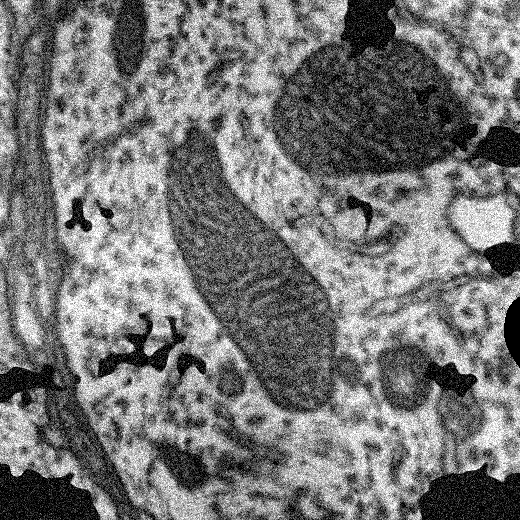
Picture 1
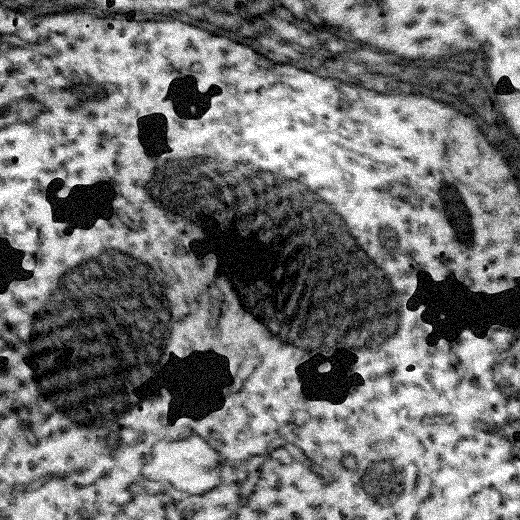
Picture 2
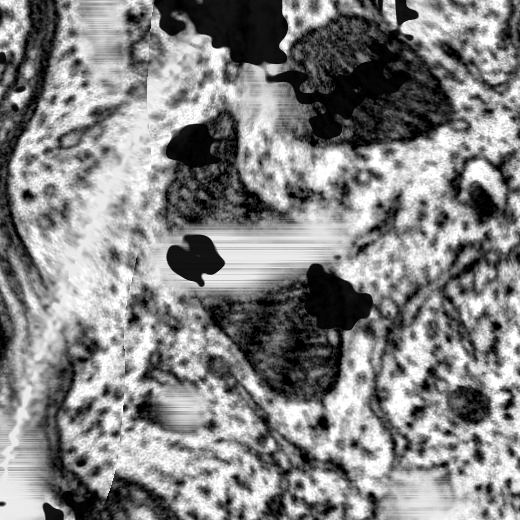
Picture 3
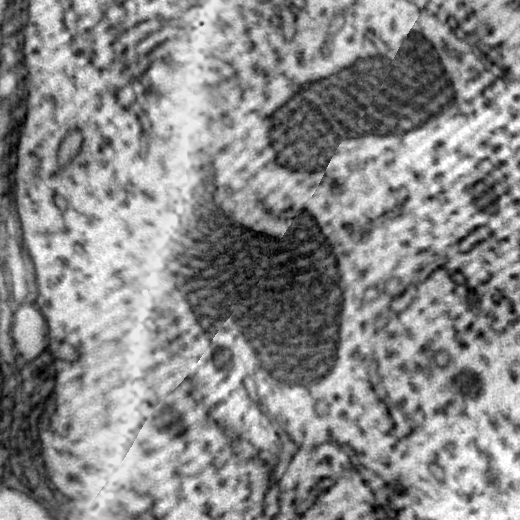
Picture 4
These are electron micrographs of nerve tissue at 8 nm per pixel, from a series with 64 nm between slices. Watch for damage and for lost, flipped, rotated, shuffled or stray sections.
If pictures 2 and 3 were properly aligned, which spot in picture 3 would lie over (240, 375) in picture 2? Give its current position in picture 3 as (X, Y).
(374, 231)

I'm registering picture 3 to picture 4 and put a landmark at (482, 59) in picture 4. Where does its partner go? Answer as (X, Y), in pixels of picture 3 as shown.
(479, 82)

